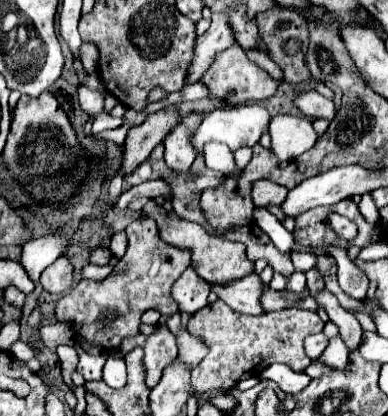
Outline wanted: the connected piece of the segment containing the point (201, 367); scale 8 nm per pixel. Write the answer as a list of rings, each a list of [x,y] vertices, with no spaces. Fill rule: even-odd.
[[[221,299],[209,303],[191,315],[187,329],[193,335],[199,335],[209,345],[209,355],[193,369],[191,383],[197,395],[209,395],[219,387],[231,387],[241,379],[257,377],[263,369],[273,363],[285,363],[293,371],[303,371],[311,359],[303,351],[303,339],[311,333],[323,331],[323,321],[315,311],[287,309],[271,311],[263,315],[245,315],[231,311]]]

